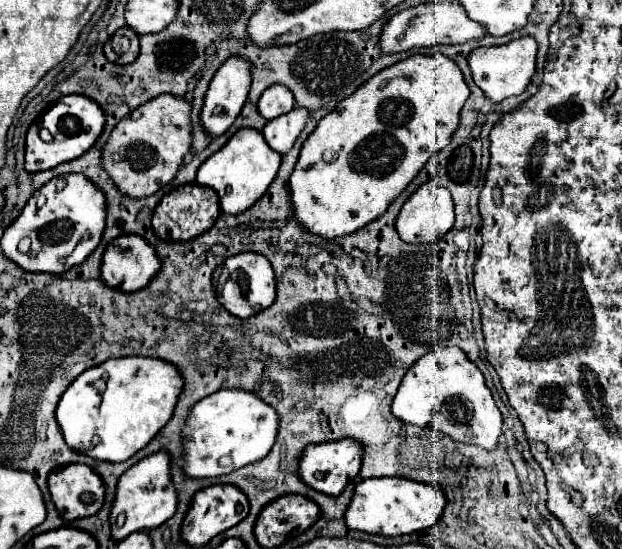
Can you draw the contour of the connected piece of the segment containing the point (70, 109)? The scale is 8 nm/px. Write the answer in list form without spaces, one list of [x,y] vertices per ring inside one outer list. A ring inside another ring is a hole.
[[[64,95],[64,97],[60,97],[28,129],[28,135],[26,135],[26,171],[38,173],[38,171],[54,169],[60,163],[68,163],[72,159],[82,157],[86,151],[90,151],[90,147],[102,135],[104,125],[106,125],[106,115],[98,107],[98,103],[94,103],[92,99],[84,99],[84,95]],[[42,127],[46,127],[54,135],[52,143],[44,143],[38,137],[38,131]]]

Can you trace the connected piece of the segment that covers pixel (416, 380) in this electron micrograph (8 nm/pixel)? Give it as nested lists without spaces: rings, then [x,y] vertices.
[[[438,347],[422,355],[404,375],[392,401],[392,413],[404,423],[430,425],[454,441],[472,443],[486,451],[492,451],[502,435],[502,415],[484,383],[484,375],[458,347]]]

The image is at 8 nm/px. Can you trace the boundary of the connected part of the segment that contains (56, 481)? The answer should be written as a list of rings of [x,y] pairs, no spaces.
[[[64,465],[50,473],[48,489],[64,521],[96,515],[104,503],[102,477],[88,465]]]

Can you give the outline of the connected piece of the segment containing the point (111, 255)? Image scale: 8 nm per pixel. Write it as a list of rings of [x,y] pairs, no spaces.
[[[140,235],[116,237],[102,257],[102,279],[108,287],[126,293],[140,291],[160,271],[158,253]]]

